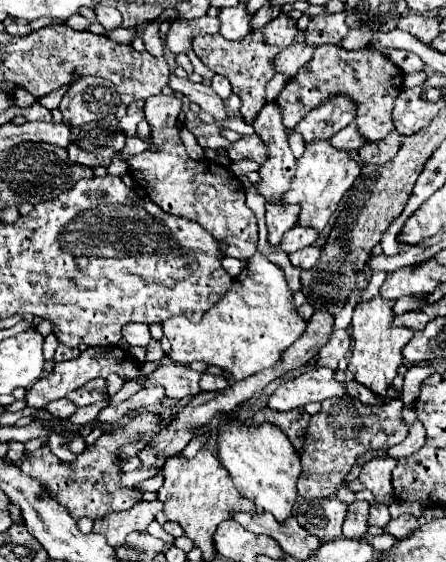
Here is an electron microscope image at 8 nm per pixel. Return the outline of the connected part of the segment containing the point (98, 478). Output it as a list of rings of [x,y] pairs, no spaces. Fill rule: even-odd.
[[[138,413],[124,427],[106,431],[94,445],[86,445],[86,449],[80,455],[76,455],[74,463],[60,461],[50,451],[50,447],[44,445],[34,453],[24,453],[16,461],[16,465],[22,469],[22,473],[34,477],[46,489],[50,489],[54,493],[54,497],[58,499],[58,503],[64,505],[76,521],[82,517],[88,517],[94,521],[104,519],[110,513],[126,511],[126,509],[138,505],[138,501],[142,501],[142,491],[138,487],[122,487],[120,485],[120,479],[124,473],[122,473],[122,459],[116,455],[118,447],[128,445],[138,439],[144,439],[144,437],[152,437],[152,435],[160,433],[164,427],[166,427],[166,423],[162,421],[160,415]]]

